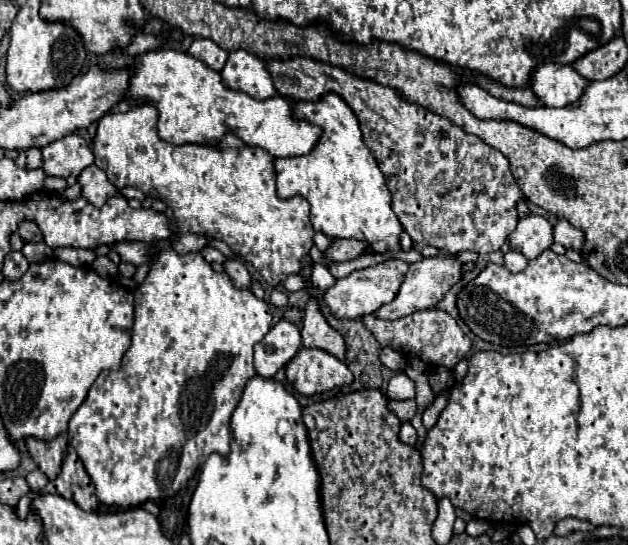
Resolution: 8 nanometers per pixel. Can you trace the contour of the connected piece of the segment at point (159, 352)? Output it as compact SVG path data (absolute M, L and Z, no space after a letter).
M156 240L156 242L116 242L112 246L114 252L118 252L120 260L130 264L150 264L148 276L142 282L142 286L134 292L134 328L132 328L132 344L130 348L124 352L122 364L118 368L118 372L110 372L104 370L96 382L92 384L86 400L82 402L82 406L74 412L74 416L70 418L70 426L68 426L68 434L70 434L70 444L74 446L78 458L82 460L86 472L90 474L94 486L96 486L96 496L100 502L104 502L107 506L118 507L120 510L141 507L146 501L158 501L162 498L170 498L174 496L180 486L184 482L188 482L194 472L200 468L200 464L204 464L206 456L210 454L220 454L226 456L230 452L230 416L236 408L236 404L240 402L242 390L246 386L246 382L256 374L252 368L252 354L254 354L254 344L258 340L262 340L266 336L266 332L270 330L272 324L272 314L270 308L264 300L258 300L250 290L238 290L234 288L234 284L230 282L230 278L226 274L218 274L212 270L212 266L202 258L200 252L190 252L190 254L178 254L172 246L170 240Z

